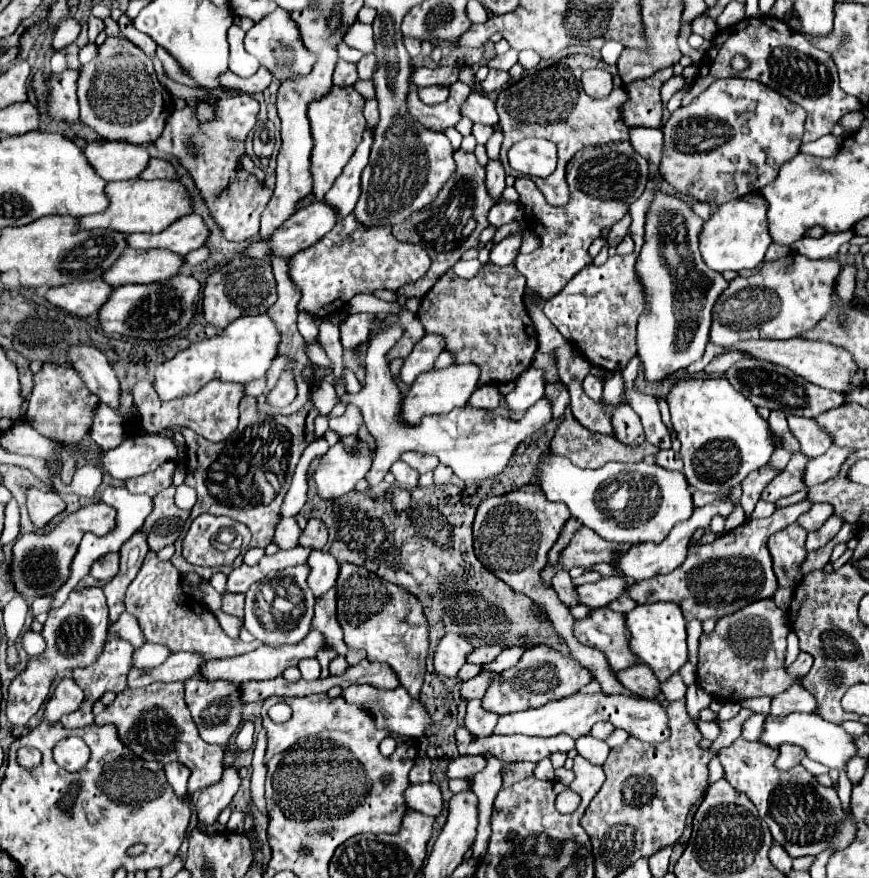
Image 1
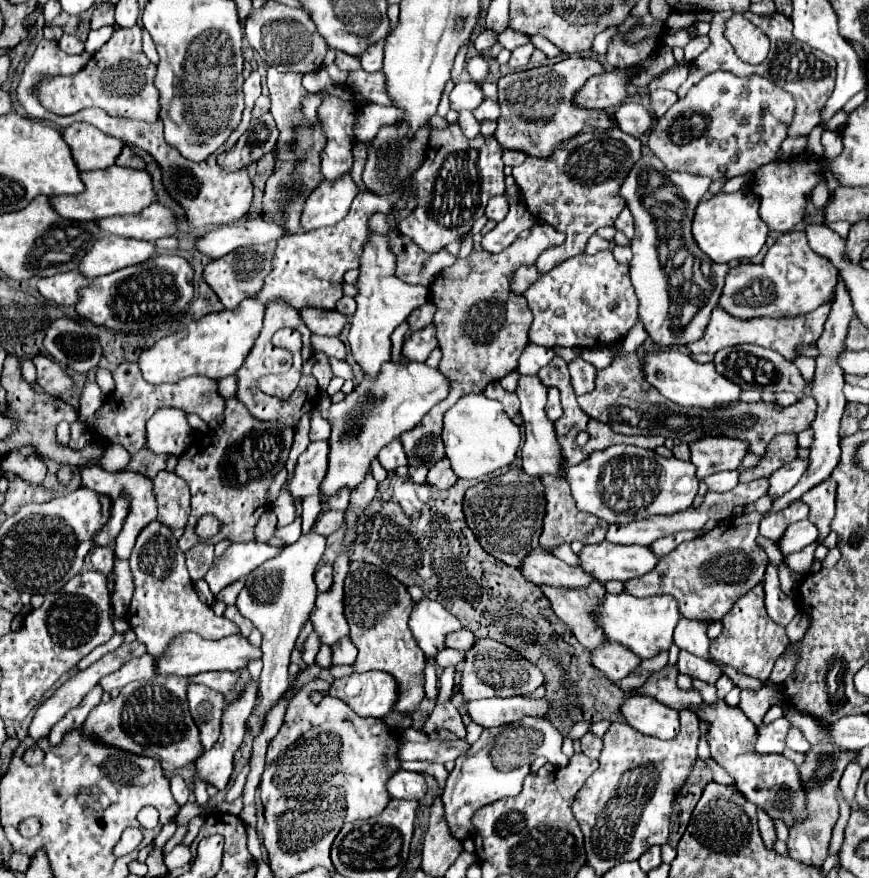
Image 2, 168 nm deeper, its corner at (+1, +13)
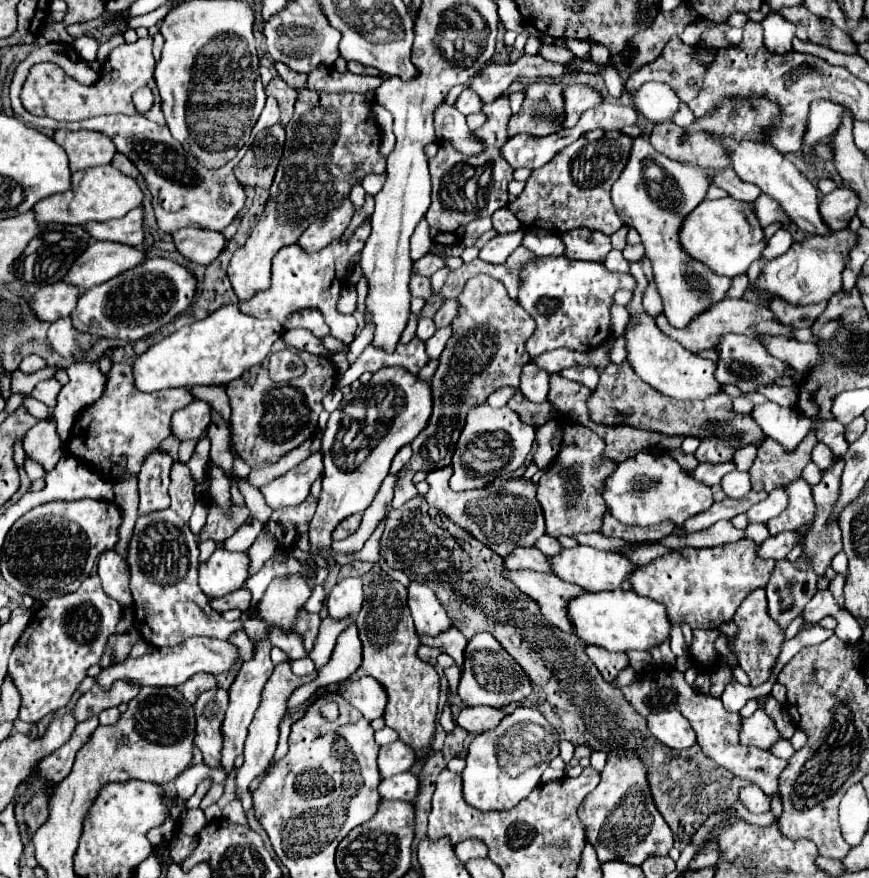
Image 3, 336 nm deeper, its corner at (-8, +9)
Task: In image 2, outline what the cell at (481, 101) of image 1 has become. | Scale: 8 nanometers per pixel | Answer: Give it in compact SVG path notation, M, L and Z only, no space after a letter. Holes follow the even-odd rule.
M467 80L455 84L453 92L449 94L449 100L451 100L451 108L461 112L461 110L475 110L485 100L485 96L481 88L477 88L477 84Z

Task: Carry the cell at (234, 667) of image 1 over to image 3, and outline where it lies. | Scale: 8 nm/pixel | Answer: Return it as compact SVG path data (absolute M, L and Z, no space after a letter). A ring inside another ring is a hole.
M190 638L190 640L184 640L182 644L176 644L170 648L152 648L152 652L148 652L146 656L128 658L110 668L102 668L100 674L94 676L94 682L104 690L110 690L112 684L118 680L132 682L138 686L180 686L198 672L210 672L210 674L226 672L230 668L230 664L234 664L236 658L238 658L236 646L232 646L224 640Z

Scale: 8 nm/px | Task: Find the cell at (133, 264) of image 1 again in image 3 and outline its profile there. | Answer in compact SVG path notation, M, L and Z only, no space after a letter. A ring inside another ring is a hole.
M94 242L74 260L62 282L88 290L138 266L142 260L144 252L134 246L118 242Z

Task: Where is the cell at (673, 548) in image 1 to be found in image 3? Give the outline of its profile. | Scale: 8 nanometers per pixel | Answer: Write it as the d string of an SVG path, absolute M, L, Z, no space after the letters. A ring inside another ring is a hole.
M574 546L574 548L562 548L556 556L548 556L552 574L558 578L580 586L584 592L604 592L604 590L614 590L618 588L636 568L624 558L614 552L602 552L590 546Z

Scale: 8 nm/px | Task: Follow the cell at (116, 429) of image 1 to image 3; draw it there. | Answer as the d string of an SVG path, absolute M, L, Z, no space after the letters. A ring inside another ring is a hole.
M80 360L70 364L66 372L70 382L62 386L58 394L58 404L54 408L58 434L64 442L72 430L72 416L76 416L88 404L96 402L106 386L106 376L100 372L98 362Z

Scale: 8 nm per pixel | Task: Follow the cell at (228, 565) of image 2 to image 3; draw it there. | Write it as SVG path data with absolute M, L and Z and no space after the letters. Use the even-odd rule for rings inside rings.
M218 544L214 554L198 566L198 584L202 592L208 598L220 598L242 588L248 578L248 562L246 552L230 552Z

